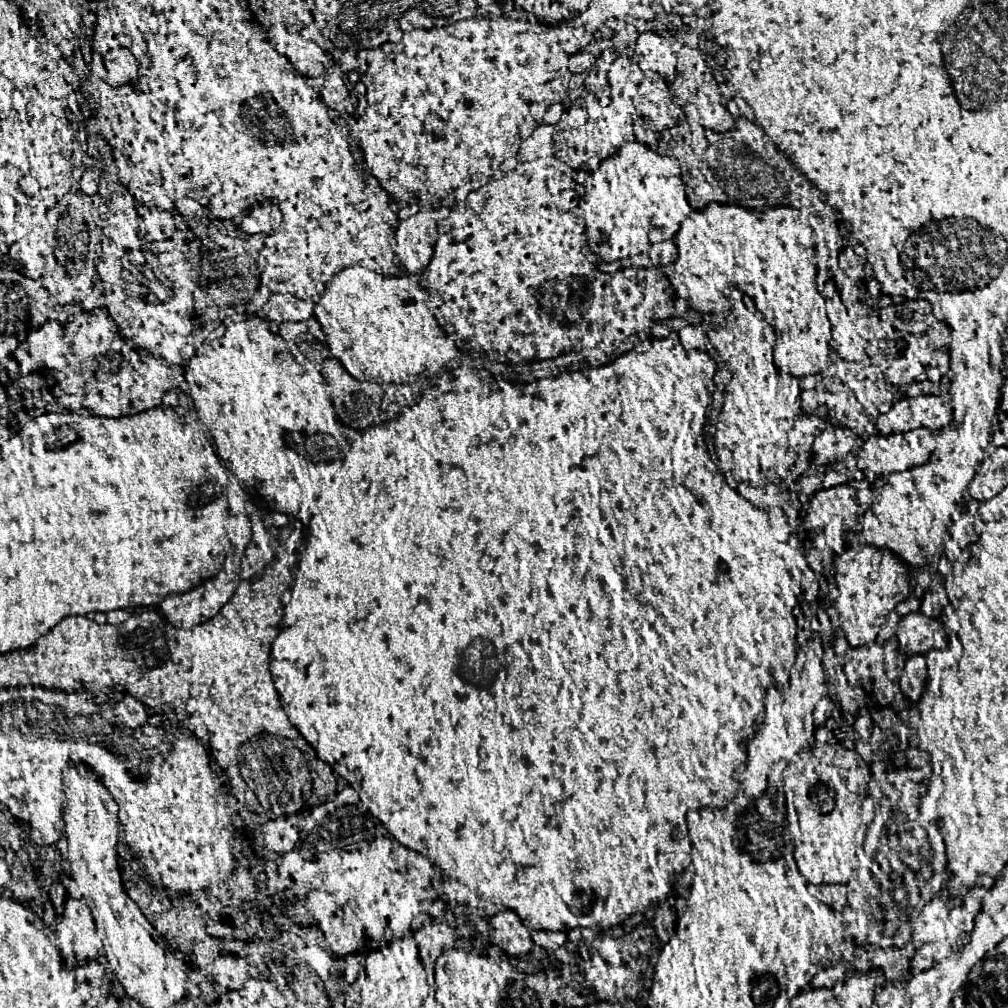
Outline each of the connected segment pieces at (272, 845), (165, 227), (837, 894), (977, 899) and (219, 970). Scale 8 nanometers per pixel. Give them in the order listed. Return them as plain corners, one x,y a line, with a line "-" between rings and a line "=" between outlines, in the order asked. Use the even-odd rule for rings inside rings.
289,815
285,819
271,819
263,823
261,833
263,833
265,847
275,853
291,851
297,843
299,829
301,829
301,817
297,815
=
149,213
147,217
141,219
139,237
145,241
167,239
167,237
171,237
171,233
173,233
173,225
171,225
169,213
=
807,885
807,891
831,909
841,911
845,905
845,885
=
969,889
967,895
963,897
963,907
969,915
977,915
983,907
983,889
=
219,955
213,963
211,975
225,989
239,989
247,979
247,963
237,955

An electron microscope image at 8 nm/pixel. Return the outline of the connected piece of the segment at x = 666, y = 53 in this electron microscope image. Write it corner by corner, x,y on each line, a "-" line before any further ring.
651,31
641,33
635,53
637,53
637,63
643,71
651,71
657,75
669,75
675,71
677,59
669,43
661,35
655,35

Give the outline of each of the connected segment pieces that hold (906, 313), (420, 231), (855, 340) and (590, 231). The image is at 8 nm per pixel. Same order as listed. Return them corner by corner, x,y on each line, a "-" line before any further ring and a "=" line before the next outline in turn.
895,299
891,305
879,309
879,319
897,331
919,335
927,329
933,315
925,299
=
421,209
413,217
399,223
395,231
395,253
409,271
423,269
435,245
435,215
433,209
=
833,279
821,285
821,297
831,321
831,351
845,361
859,361
863,357
863,339
855,333
=
627,141
585,177
581,205
581,217
587,227
585,241
603,261
643,253
651,245
673,237
689,213
691,207
683,191
677,159
661,157
643,143

